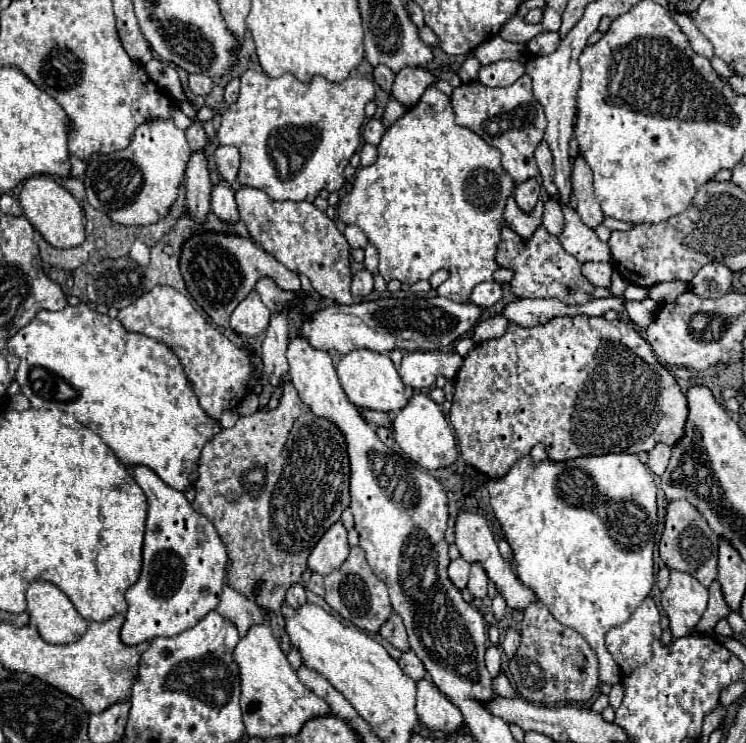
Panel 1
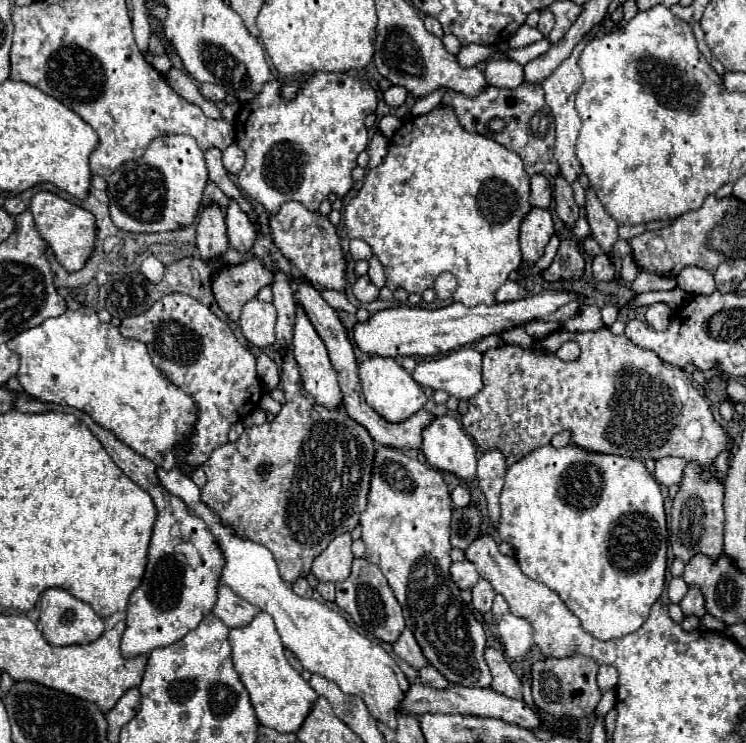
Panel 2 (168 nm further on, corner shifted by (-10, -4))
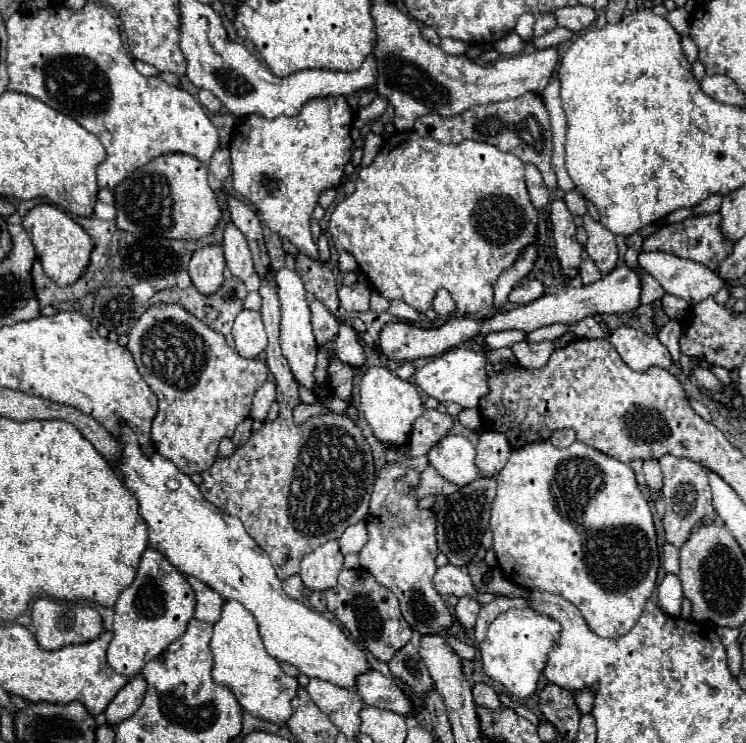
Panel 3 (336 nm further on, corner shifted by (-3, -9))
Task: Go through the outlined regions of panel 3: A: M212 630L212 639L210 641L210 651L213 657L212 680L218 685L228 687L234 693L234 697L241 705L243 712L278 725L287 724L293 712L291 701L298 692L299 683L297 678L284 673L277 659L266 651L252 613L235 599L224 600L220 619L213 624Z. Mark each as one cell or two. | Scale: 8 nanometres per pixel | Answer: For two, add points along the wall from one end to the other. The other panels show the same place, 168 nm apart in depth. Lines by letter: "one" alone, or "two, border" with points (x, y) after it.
A: one

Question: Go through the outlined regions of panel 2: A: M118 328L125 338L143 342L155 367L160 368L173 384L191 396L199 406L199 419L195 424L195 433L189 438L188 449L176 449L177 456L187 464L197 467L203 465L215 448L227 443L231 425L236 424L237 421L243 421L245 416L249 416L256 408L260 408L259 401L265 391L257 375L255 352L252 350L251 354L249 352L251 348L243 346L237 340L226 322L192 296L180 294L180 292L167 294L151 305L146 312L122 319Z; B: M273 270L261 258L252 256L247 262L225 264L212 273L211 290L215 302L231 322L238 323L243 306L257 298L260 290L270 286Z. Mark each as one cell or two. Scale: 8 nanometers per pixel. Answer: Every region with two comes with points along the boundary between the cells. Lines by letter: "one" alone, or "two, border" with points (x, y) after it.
A: one
B: one

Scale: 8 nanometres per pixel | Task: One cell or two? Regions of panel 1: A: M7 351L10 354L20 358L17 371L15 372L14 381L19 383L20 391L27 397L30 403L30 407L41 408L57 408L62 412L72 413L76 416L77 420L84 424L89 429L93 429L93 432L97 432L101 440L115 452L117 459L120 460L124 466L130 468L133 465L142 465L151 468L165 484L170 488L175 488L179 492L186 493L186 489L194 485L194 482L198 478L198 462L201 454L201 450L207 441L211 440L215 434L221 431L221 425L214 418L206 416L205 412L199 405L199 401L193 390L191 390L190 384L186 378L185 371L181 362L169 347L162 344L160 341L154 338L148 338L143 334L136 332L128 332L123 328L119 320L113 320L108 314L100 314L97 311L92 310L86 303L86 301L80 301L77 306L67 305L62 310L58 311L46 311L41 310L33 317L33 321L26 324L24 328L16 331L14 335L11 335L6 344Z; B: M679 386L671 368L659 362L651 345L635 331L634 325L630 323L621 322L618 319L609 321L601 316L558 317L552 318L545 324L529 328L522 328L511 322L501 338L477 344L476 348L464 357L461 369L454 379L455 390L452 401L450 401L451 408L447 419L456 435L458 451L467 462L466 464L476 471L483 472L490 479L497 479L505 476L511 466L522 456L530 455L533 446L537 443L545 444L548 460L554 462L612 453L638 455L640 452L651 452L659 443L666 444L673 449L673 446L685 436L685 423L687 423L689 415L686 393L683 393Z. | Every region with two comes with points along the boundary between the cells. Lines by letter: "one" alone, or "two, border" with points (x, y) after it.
A: one
B: one

